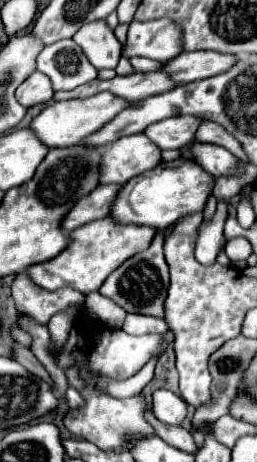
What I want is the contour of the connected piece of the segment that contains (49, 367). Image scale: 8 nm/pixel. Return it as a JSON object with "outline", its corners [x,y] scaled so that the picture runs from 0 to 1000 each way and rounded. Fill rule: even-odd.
{"outline":[[[70,675],[70,701],[125,727],[117,758],[140,766],[140,775],[148,775],[152,784],[195,810],[198,818],[214,816],[202,823],[218,833],[210,844],[218,859],[237,870],[257,870],[253,851],[268,838],[257,833],[268,833],[268,829],[253,818],[249,803],[222,792],[210,775],[187,762],[187,710],[163,706],[163,701],[148,701],[132,688],[117,688],[101,680],[78,680],[78,675]]]}

